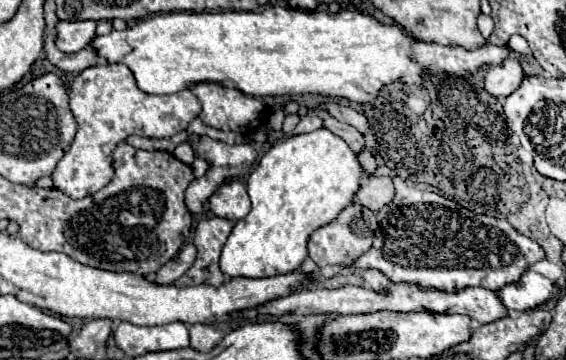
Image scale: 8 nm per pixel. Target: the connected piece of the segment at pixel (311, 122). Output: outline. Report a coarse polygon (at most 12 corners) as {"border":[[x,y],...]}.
{"border":[[306,114],[294,134],[306,134],[322,128],[322,120],[318,116]]}

